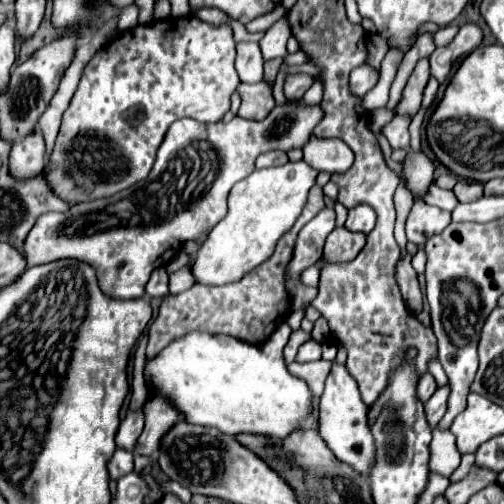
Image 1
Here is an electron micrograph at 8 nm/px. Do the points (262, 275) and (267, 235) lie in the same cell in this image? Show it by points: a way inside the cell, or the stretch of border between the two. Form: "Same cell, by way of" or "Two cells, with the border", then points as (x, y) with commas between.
Two cells, with the border (236, 282), (242, 280), (246, 273), (252, 272), (259, 264), (263, 264), (265, 260), (271, 258), (277, 242), (293, 226)

